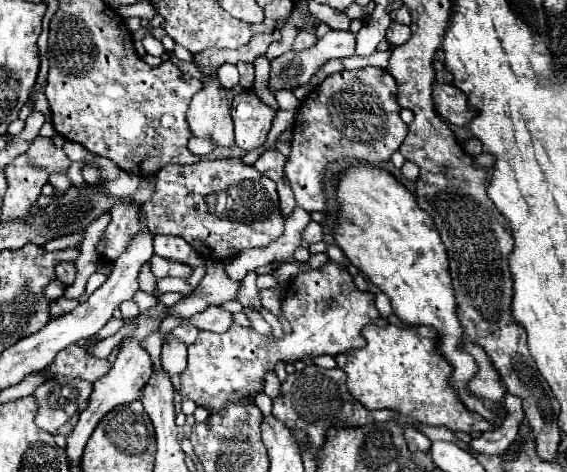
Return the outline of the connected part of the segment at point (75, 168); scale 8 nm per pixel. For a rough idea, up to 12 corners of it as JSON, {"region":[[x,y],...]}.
{"region":[[83,161],[72,162],[67,171],[68,178],[76,187],[85,185],[81,175]]}

